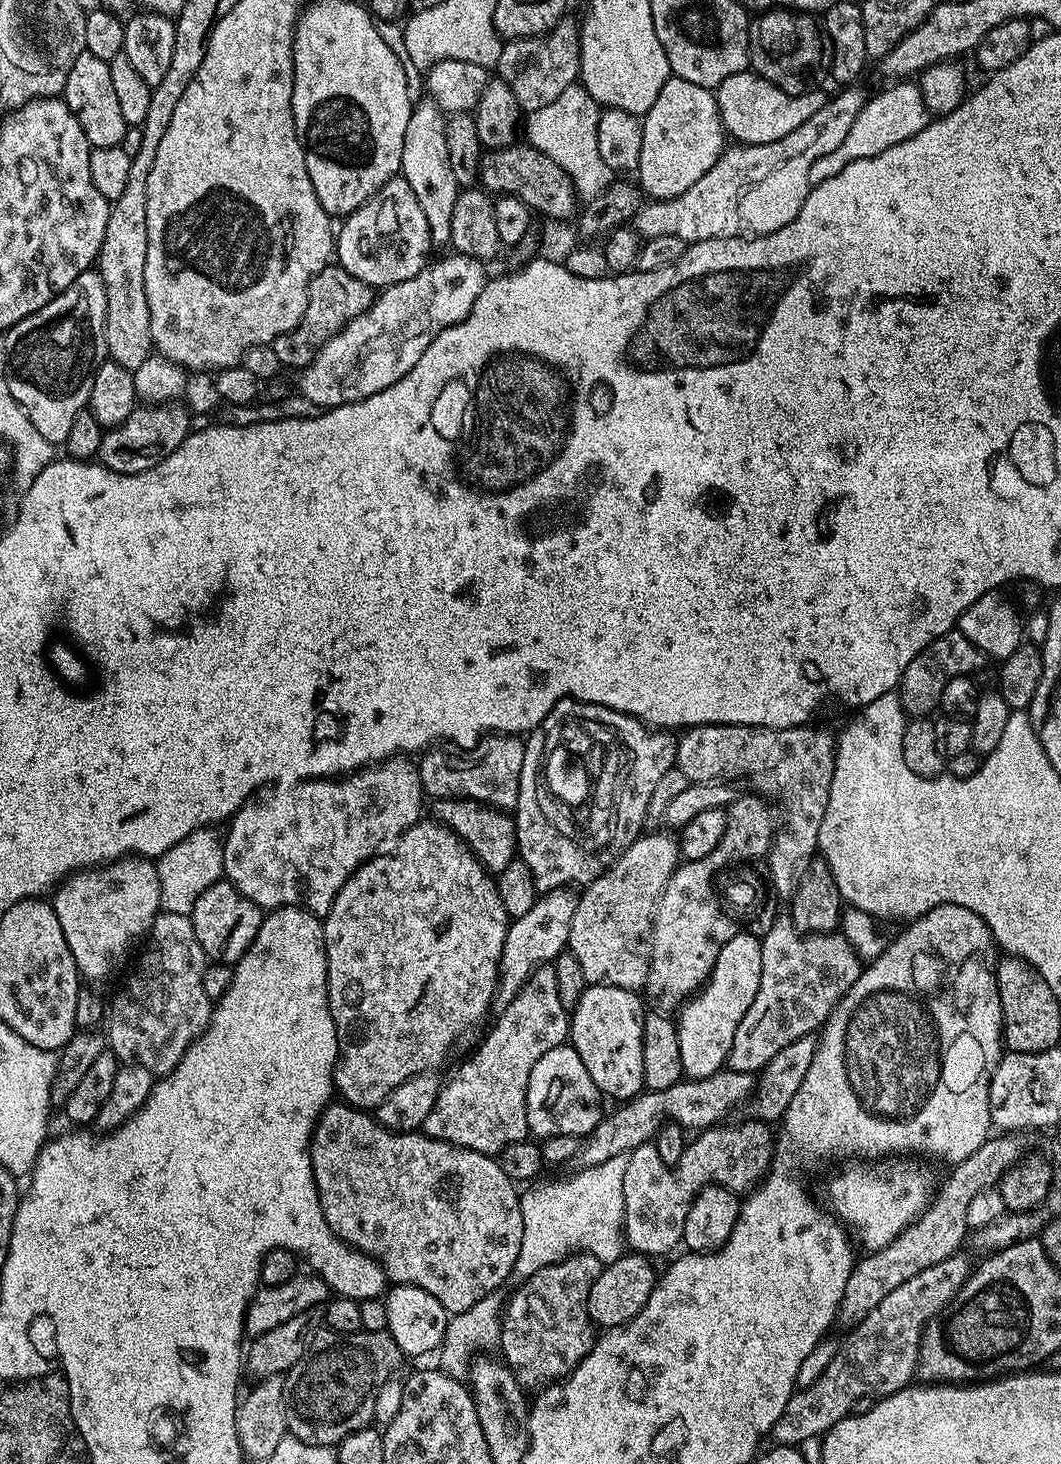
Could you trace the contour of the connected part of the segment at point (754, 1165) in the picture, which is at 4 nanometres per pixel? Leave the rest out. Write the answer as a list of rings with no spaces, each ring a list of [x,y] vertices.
[[[744,1120],[742,1124],[722,1124],[701,1131],[696,1140],[685,1145],[682,1158],[674,1167],[662,1162],[655,1143],[636,1147],[628,1154],[624,1194],[624,1237],[627,1247],[637,1255],[650,1258],[681,1245],[686,1214],[697,1193],[716,1183],[737,1194],[751,1191],[771,1171],[776,1140],[765,1121]]]

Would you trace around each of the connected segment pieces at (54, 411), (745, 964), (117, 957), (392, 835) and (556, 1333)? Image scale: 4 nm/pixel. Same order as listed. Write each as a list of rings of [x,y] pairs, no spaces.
[[[89,270],[78,274],[78,278],[74,278],[74,282],[69,288],[59,292],[50,302],[46,302],[46,306],[42,306],[42,310],[22,318],[22,322],[7,329],[5,336],[8,337],[2,340],[2,347],[6,350],[6,358],[8,359],[6,382],[10,386],[10,394],[14,394],[16,401],[24,407],[24,412],[30,418],[30,422],[34,422],[34,430],[38,430],[38,434],[42,434],[42,438],[46,438],[54,446],[63,445],[67,435],[70,434],[70,426],[73,425],[74,418],[77,417],[79,411],[87,409],[90,386],[94,386],[94,374],[98,370],[98,366],[102,366],[108,356],[108,347],[106,346],[106,286],[102,282],[99,271]]]
[[[747,930],[737,931],[735,936],[718,950],[718,960],[710,970],[704,987],[695,996],[684,1001],[675,1017],[678,1038],[678,1054],[682,1058],[684,1076],[690,1080],[710,1078],[728,1063],[730,1046],[734,1046],[734,1030],[738,1022],[746,1018],[754,994],[758,994],[758,982],[762,980],[761,937],[752,936]]]
[[[135,854],[122,860],[115,860],[112,864],[102,864],[99,868],[86,868],[83,872],[73,872],[59,885],[50,903],[58,914],[58,922],[62,922],[66,946],[70,946],[70,954],[74,954],[74,962],[81,977],[85,981],[104,980],[127,958],[132,943],[135,940],[143,941],[147,937],[154,918],[162,911],[158,870],[151,859],[141,858]]]
[[[397,754],[391,756],[389,760],[381,760],[378,764],[362,768],[359,772],[345,775],[343,778],[301,779],[291,786],[281,787],[284,788],[281,792],[272,792],[269,796],[261,795],[259,798],[253,798],[249,800],[248,803],[243,804],[227,825],[227,828],[229,827],[228,837],[225,835],[222,840],[224,846],[224,876],[228,883],[236,887],[246,898],[253,900],[262,910],[304,908],[308,912],[313,912],[313,914],[321,918],[327,916],[330,906],[338,894],[338,890],[342,890],[344,883],[348,881],[367,860],[372,859],[374,856],[381,855],[389,846],[395,845],[396,841],[404,835],[406,830],[410,830],[413,826],[420,823],[422,819],[422,813],[420,813],[420,811],[422,811],[423,808],[425,811],[426,808],[426,802],[424,806],[426,793],[420,784],[419,767],[417,767],[413,761],[411,764],[408,760],[411,759],[409,759],[407,755]]]
[[[578,1252],[538,1270],[529,1280],[523,1281],[512,1297],[507,1297],[502,1309],[498,1348],[504,1351],[502,1359],[511,1372],[519,1373],[520,1368],[532,1368],[533,1374],[540,1376],[539,1387],[545,1389],[570,1375],[580,1365],[582,1358],[590,1354],[598,1336],[588,1316],[588,1299],[590,1286],[594,1286],[601,1267],[600,1260],[594,1258],[591,1252]]]

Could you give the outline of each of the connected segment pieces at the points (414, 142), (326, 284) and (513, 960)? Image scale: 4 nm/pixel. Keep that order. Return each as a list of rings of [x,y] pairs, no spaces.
[[[424,98],[421,104],[419,101],[410,114],[410,122],[406,122],[400,163],[400,172],[404,180],[410,182],[410,190],[414,190],[418,206],[422,206],[422,214],[426,214],[426,226],[430,226],[430,238],[436,246],[451,245],[448,214],[458,191],[454,170],[450,170],[450,153],[446,150],[445,119],[445,113],[431,98]]]
[[[339,266],[323,268],[308,287],[308,305],[306,314],[302,314],[302,322],[271,343],[274,354],[278,354],[278,362],[285,369],[303,370],[315,358],[318,350],[322,350],[326,341],[334,338],[334,334],[341,332],[349,322],[358,318],[358,314],[372,306],[373,299],[374,289],[366,282],[354,278],[354,274],[346,269]]]
[[[556,888],[553,892],[543,893],[536,904],[530,906],[529,912],[522,914],[522,918],[509,923],[506,942],[502,946],[500,979],[496,982],[496,1000],[501,1005],[511,1003],[530,978],[530,974],[534,974],[536,968],[551,964],[561,952],[567,949],[570,922],[574,918],[577,899],[575,891],[568,888]]]

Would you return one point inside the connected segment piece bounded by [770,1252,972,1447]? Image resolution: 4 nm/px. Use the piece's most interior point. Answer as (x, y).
(879, 1357)

